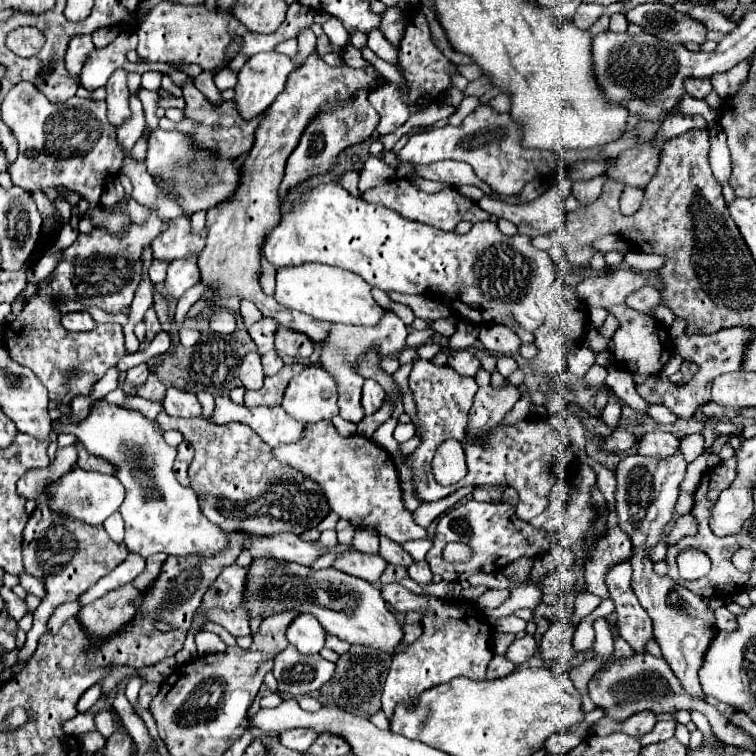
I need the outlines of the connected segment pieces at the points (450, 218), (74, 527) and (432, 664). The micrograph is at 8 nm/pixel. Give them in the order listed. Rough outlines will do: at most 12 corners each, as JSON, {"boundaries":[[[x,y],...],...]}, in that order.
{"boundaries":[[[407,179],[363,193],[367,203],[453,231],[491,217],[445,187],[425,193]],[[43,499],[23,537],[25,571],[47,595],[17,661],[29,661],[55,607],[127,559],[101,527]],[[381,587],[423,635],[393,657],[387,719],[455,677],[485,679],[491,627],[465,601]]]}

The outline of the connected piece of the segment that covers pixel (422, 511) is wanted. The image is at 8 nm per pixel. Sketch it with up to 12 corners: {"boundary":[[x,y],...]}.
{"boundary":[[463,487],[435,503],[421,503],[413,517],[425,529],[473,491]]}

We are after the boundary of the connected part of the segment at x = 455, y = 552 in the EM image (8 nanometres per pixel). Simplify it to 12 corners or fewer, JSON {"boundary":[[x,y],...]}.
{"boundary":[[451,543],[443,551],[447,561],[467,561],[471,549]]}

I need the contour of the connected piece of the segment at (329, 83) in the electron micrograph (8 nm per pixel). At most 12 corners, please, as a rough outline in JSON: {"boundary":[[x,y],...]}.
{"boundary":[[313,53],[255,131],[243,185],[207,211],[201,283],[325,341],[329,321],[261,291],[263,237],[307,121],[371,93],[371,69]]}

